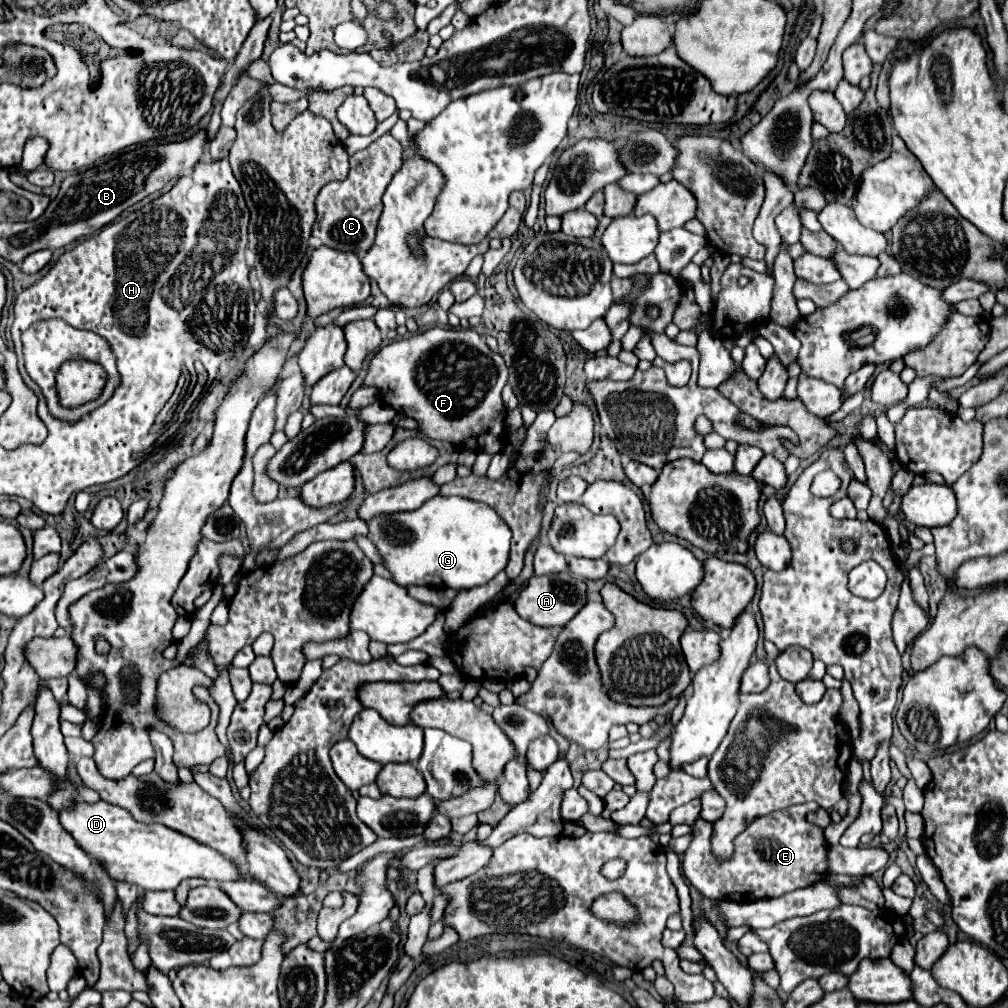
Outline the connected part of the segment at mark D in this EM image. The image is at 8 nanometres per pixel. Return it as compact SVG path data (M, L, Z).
M104 800L96 804L78 804L72 812L62 814L62 826L72 838L104 868L112 880L126 880L144 890L176 890L186 878L204 878L216 882L244 880L238 868L214 848L198 844L164 824L142 824L124 808L112 806Z

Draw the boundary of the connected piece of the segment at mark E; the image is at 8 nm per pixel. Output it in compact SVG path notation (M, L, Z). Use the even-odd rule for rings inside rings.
M798 804L756 818L740 836L736 836L734 856L726 862L720 862L710 852L713 824L698 818L692 826L694 838L682 854L684 876L704 896L734 902L746 902L746 898L778 898L796 888L818 884L818 880L828 880L832 872L828 866L828 842L824 830L806 820L806 814L816 808L818 804Z

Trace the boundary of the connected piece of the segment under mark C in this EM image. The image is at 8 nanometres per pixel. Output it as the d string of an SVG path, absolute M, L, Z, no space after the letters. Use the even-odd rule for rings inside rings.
M384 134L368 148L350 156L350 172L346 180L330 182L320 190L316 198L318 220L314 226L314 236L318 236L324 246L366 254L366 250L374 242L378 218L382 214L382 194L390 184L394 172L402 166L402 150L404 148L396 138Z

